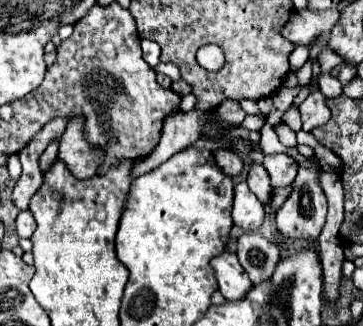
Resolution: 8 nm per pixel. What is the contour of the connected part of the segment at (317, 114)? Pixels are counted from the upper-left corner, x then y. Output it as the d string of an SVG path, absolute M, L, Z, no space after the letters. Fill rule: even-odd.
M321 91L311 93L303 105L299 105L301 117L303 117L303 129L311 131L313 127L319 127L331 119L331 111L325 105L325 95Z

